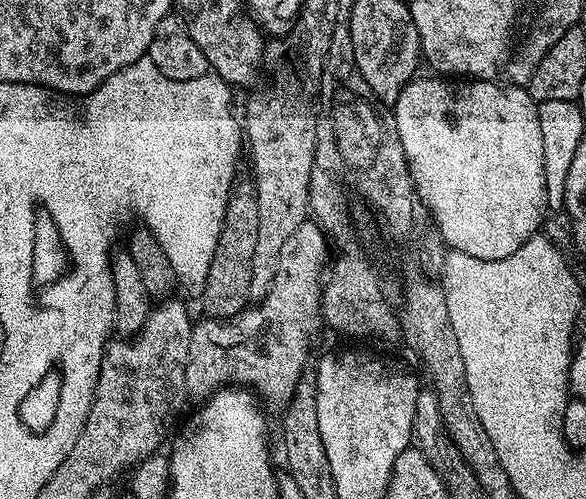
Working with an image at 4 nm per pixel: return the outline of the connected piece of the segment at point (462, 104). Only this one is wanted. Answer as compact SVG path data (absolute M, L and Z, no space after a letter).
M415 77L410 82L404 85L404 89L400 93L400 97L395 103L392 104L392 110L394 112L394 120L396 121L396 133L400 137L400 145L404 149L404 157L406 158L406 168L410 171L410 179L414 182L415 196L420 200L424 206L430 210L430 215L434 218L434 223L438 226L437 234L440 236L441 242L445 244L449 250L459 251L460 253L468 253L468 257L476 257L477 259L483 259L484 261L500 261L500 257L508 257L512 253L516 253L516 249L520 249L520 245L524 245L524 241L528 241L531 237L539 234L540 228L538 227L542 223L542 218L548 215L548 208L546 204L545 193L545 177L544 177L544 152L543 152L543 138L540 135L540 118L538 118L538 104L534 102L534 98L530 96L529 90L522 85L503 85L500 83L487 83L485 81L466 81L463 87L457 87L457 82L451 81L446 77L434 77L438 79L421 79L421 77Z

